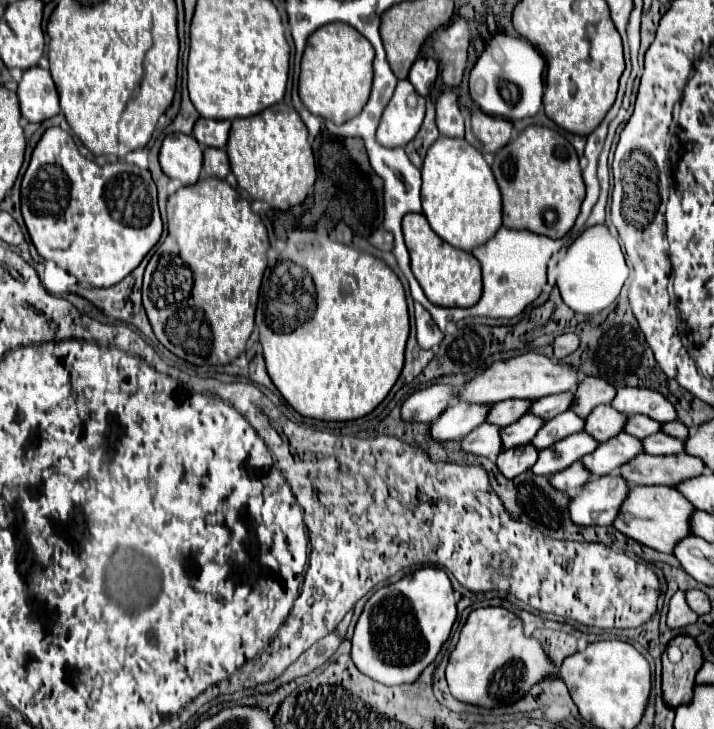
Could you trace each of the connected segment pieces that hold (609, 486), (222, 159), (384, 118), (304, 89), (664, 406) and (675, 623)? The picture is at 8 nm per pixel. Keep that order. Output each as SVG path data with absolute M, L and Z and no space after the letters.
M617 473L589 479L581 493L569 501L569 517L573 523L589 525L611 525L623 499L627 497L629 483Z
M203 149L203 171L211 177L225 179L229 173L229 159L225 149Z
M399 81L395 93L381 115L377 141L383 147L405 147L419 131L425 117L425 99L417 95L411 83Z
M329 23L309 35L299 73L299 97L303 105L317 117L341 125L353 119L369 99L373 81L373 57L371 43L345 23Z
M619 387L615 399L611 401L611 407L615 407L623 415L641 413L659 423L677 419L675 407L661 393L645 387Z
M677 591L669 601L667 611L667 627L669 629L683 629L687 625L693 625L697 621L697 613L693 613L685 603L685 593Z

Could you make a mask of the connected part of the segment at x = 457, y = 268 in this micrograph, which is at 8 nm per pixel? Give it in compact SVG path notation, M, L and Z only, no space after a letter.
M407 213L403 217L403 235L411 257L411 271L433 305L471 307L479 301L481 265L469 251L455 249L441 237L437 237L421 213Z

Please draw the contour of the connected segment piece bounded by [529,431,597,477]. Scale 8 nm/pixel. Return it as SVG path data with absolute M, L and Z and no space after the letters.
M575 433L567 439L561 439L559 443L539 451L537 463L529 469L535 475L553 475L553 471L567 469L571 463L579 461L583 455L597 449L597 441L591 439L587 433Z

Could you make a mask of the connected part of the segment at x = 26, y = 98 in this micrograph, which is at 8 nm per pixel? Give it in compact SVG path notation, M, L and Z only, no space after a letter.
M31 67L23 71L17 87L21 117L31 123L41 123L59 113L59 99L49 71Z

